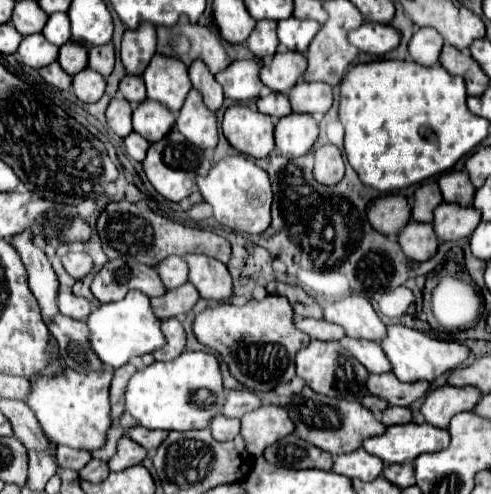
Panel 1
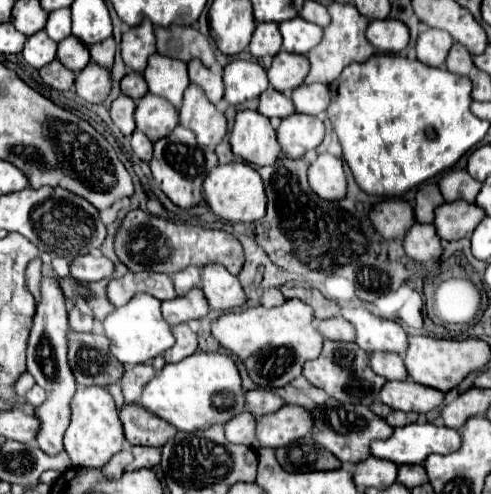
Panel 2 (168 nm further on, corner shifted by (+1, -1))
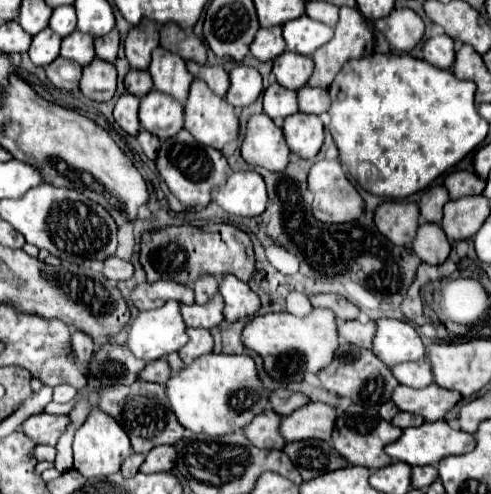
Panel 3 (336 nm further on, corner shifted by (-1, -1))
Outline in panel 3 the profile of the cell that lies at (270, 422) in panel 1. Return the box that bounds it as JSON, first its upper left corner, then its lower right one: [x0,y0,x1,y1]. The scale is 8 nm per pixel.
[281,403,337,441]

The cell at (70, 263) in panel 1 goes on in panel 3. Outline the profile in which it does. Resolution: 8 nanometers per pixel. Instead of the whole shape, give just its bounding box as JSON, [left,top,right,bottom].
[103,257,135,281]

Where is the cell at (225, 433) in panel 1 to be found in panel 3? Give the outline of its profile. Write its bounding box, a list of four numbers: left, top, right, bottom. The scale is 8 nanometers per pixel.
[243,409,287,449]

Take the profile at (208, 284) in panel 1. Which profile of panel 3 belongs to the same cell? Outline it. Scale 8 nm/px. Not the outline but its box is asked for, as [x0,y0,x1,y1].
[221,275,261,321]

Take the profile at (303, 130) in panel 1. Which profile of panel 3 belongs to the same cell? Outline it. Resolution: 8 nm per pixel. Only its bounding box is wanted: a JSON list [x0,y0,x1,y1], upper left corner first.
[283,113,323,159]

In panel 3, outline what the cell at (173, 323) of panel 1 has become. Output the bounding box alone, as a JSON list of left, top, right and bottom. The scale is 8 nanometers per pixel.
[179,329,213,365]

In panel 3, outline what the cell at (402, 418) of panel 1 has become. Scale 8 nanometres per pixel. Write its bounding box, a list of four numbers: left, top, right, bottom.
[391,413,423,429]

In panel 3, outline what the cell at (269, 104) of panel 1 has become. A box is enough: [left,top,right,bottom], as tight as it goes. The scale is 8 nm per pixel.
[263,83,297,119]

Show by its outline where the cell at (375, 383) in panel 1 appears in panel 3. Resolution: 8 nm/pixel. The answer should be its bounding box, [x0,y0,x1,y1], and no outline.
[393,385,463,421]

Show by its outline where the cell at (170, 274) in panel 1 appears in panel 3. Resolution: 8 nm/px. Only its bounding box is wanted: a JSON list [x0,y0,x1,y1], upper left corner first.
[193,275,221,305]

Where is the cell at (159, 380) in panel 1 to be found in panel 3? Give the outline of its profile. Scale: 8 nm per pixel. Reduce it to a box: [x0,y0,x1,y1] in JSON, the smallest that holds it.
[167,355,271,435]

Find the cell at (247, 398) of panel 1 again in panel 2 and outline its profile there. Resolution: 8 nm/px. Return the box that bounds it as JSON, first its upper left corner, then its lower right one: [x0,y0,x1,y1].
[245,389,285,419]

